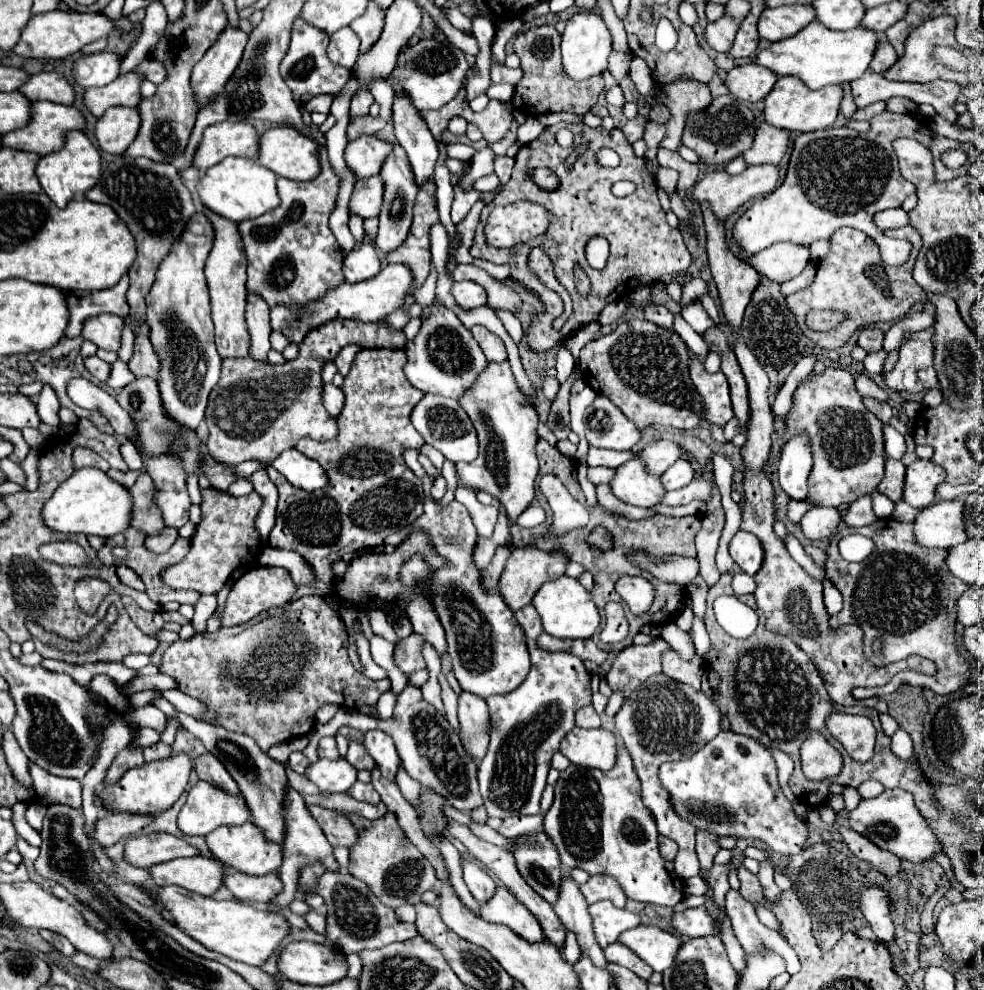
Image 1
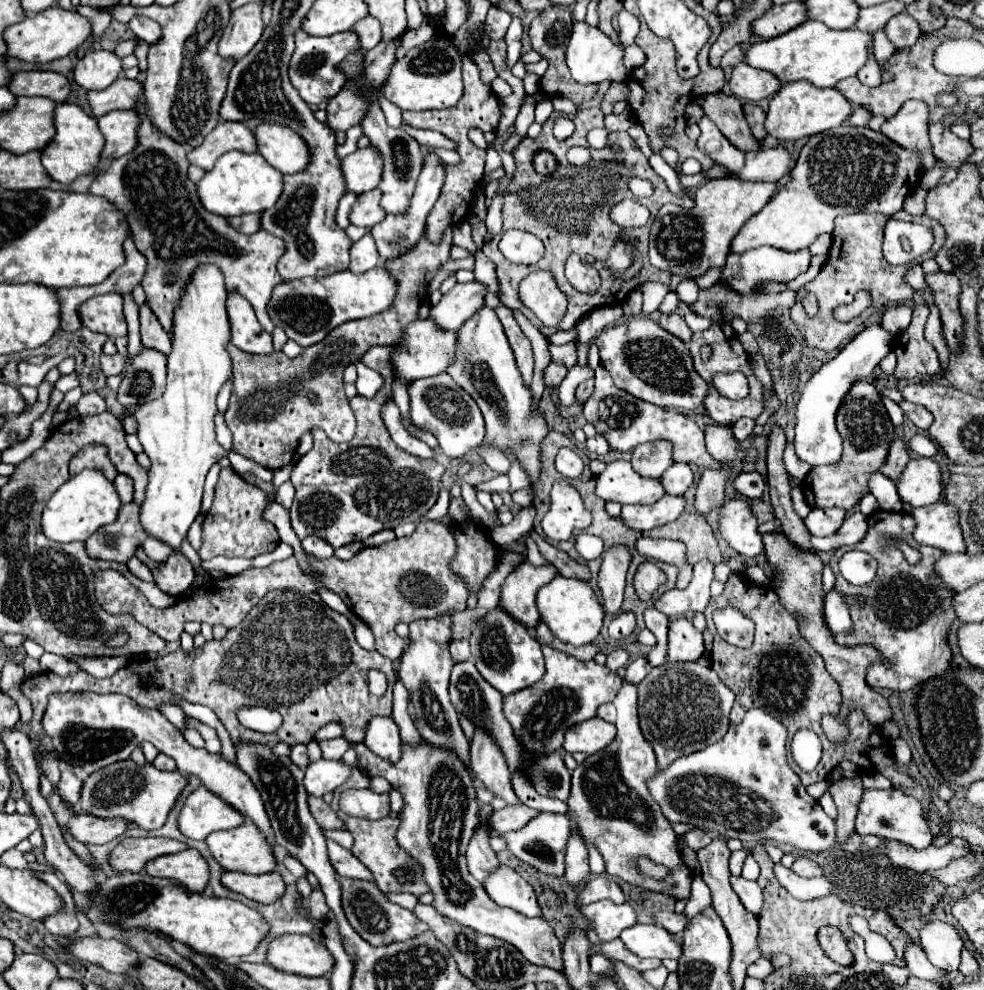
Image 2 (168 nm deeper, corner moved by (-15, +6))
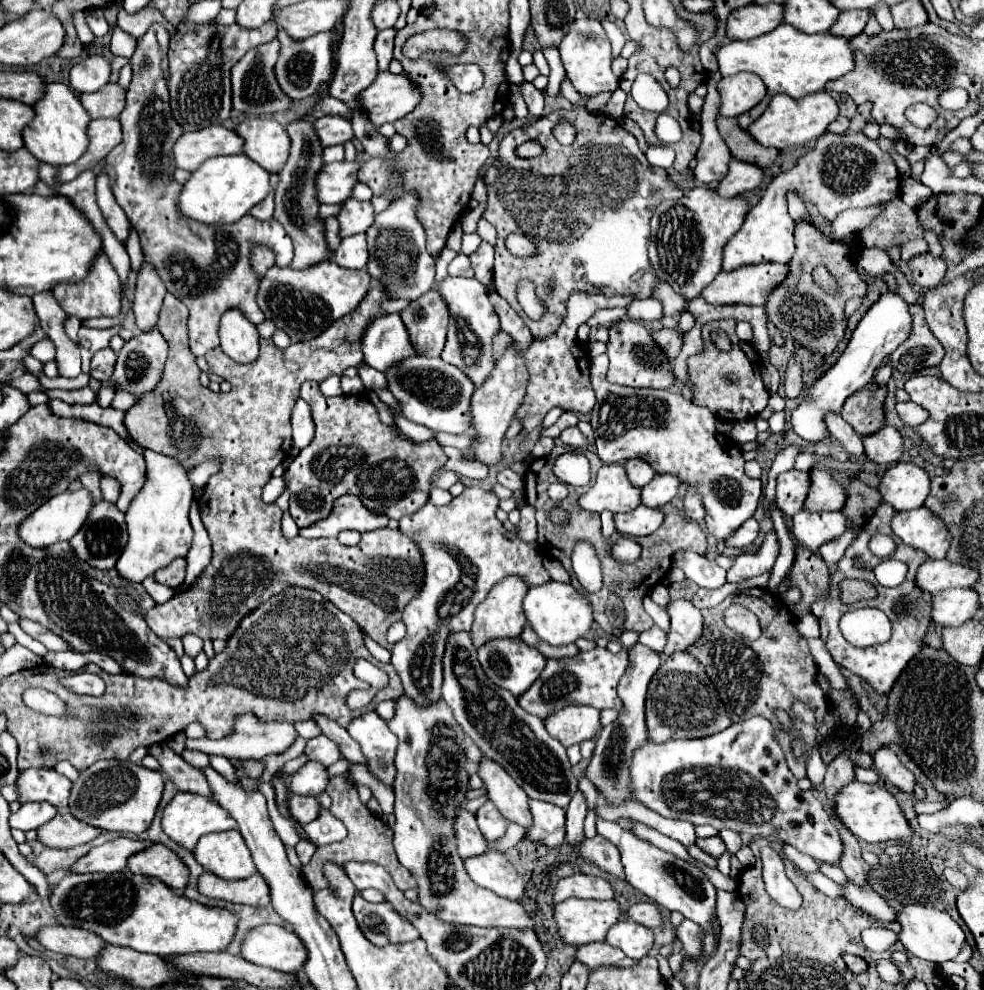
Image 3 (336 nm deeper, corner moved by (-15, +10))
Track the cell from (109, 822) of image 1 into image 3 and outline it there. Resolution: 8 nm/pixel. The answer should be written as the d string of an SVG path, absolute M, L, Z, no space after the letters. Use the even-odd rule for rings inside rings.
M57 813L49 823L37 829L37 839L45 847L53 849L71 849L93 841L101 831L81 823L71 813Z

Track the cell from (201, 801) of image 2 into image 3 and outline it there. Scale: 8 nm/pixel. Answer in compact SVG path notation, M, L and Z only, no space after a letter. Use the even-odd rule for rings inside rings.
M177 793L163 811L161 827L175 843L193 851L203 835L235 829L235 821L207 797Z

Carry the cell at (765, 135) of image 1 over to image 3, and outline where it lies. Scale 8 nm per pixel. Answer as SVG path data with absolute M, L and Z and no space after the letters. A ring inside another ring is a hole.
M733 159L729 163L729 173L715 187L715 191L721 197L737 197L747 191L753 191L761 183L763 183L763 169L759 169L757 165Z

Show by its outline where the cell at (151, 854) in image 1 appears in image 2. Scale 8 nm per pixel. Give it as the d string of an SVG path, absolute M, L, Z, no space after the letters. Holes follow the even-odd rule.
M131 837L123 839L111 853L111 867L119 873L133 871L139 873L145 869L147 861L153 861L159 855L171 855L187 849L185 843L167 837Z

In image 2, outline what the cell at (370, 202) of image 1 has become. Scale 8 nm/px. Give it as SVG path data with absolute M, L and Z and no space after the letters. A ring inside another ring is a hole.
M371 189L371 193L363 193L363 197L357 197L349 221L357 227L373 227L375 223L383 221L383 217L387 215L383 211L383 207L379 207L379 197L383 197L381 189Z

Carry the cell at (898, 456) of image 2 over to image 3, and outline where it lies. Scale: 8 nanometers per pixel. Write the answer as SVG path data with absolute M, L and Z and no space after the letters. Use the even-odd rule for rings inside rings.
M885 425L883 429L879 429L879 433L871 433L871 437L861 437L861 439L867 459L875 463L881 465L897 463L903 453L903 437L895 427Z

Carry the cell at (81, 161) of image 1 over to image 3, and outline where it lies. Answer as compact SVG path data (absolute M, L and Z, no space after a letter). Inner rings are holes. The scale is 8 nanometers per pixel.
M45 83L43 97L31 107L35 109L35 117L21 133L25 141L25 149L31 151L39 161L49 163L53 167L75 163L87 149L89 143L87 125L91 121L77 93L63 83Z

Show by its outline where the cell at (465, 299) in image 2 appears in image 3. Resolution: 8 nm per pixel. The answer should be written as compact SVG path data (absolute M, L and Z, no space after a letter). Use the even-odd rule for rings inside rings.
M431 289L423 297L411 301L399 315L403 325L407 325L413 349L419 355L439 357L447 333L447 305L439 293Z

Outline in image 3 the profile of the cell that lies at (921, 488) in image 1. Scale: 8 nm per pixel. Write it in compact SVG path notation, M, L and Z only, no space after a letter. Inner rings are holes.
M895 463L879 479L877 491L881 495L883 503L889 503L895 511L911 511L915 507L921 507L927 493L929 493L929 475L915 463Z

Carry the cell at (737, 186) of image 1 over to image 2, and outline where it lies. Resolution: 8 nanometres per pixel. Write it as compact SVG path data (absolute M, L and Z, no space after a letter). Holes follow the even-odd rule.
M725 175L721 179L709 179L699 185L695 193L695 207L679 217L673 205L663 205L655 215L649 237L649 261L657 269L667 269L681 277L699 277L709 267L723 267L729 255L731 239L739 233L743 223L759 213L765 203L777 191L775 181L739 181L737 175ZM677 215L677 217L675 217ZM661 231L661 233L659 233Z

